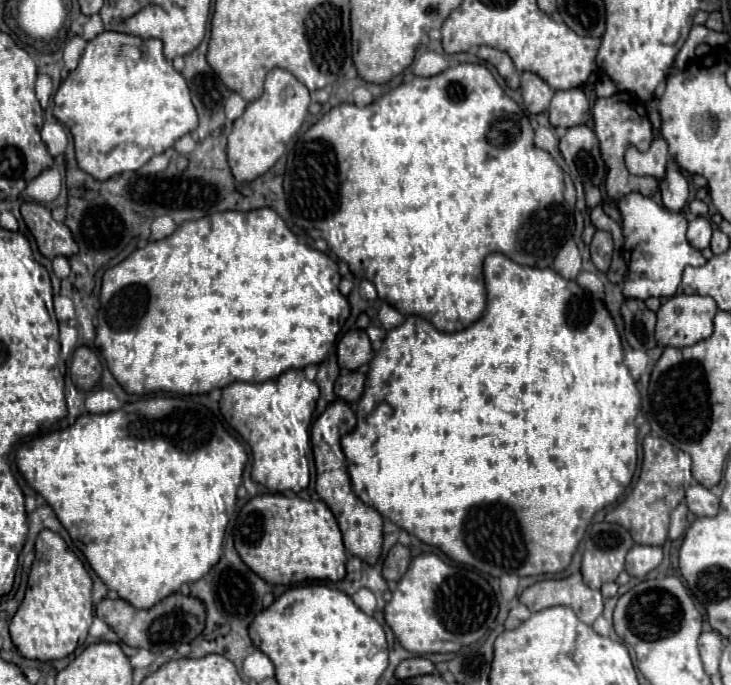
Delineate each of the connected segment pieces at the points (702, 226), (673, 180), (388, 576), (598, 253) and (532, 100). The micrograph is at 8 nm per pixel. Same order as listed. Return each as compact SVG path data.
M699 216L699 218L691 220L691 222L689 222L689 230L687 230L689 244L691 244L693 248L697 248L697 250L707 248L709 242L711 242L711 232L713 232L713 228L711 228L711 224L709 224L707 218L701 218L701 216Z
M673 158L667 164L667 172L659 182L659 190L661 190L661 200L665 204L665 208L679 212L685 208L687 204L687 178L681 170L677 170L677 162L673 162Z
M395 544L383 562L383 578L385 580L399 580L405 574L409 562L411 562L409 548L403 544Z
M597 230L595 236L593 236L593 242L591 242L589 250L591 250L593 264L601 272L607 272L607 268L611 264L611 254L613 254L613 238L611 238L611 234L605 232L605 230Z
M523 72L521 74L521 96L523 96L523 104L527 106L527 110L531 114L541 114L549 108L549 102L553 98L555 90L541 80L537 74L533 72Z

